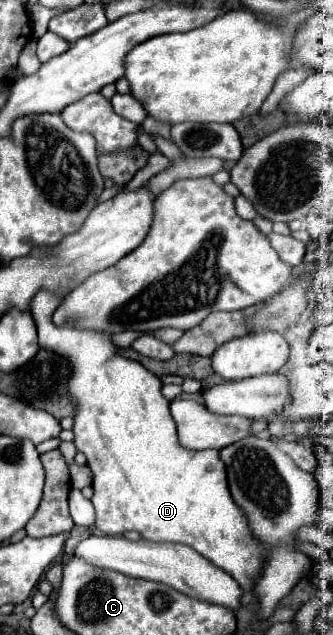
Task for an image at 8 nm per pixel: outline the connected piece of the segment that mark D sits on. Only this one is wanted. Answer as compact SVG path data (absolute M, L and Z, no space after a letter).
M39 291L33 297L33 319L37 325L37 333L39 333L39 347L43 349L51 349L57 351L59 355L65 355L73 367L73 375L69 379L69 393L77 405L77 415L73 417L75 425L73 425L73 433L75 433L75 447L77 451L81 451L87 457L87 467L93 471L93 497L91 503L95 507L95 527L105 533L105 535L123 535L127 531L137 531L143 535L143 539L149 541L175 541L175 543L183 543L193 547L197 553L205 555L205 559L209 559L211 563L217 563L217 567L221 567L223 571L229 571L229 575L237 577L237 583L241 583L241 587L245 587L245 603L255 601L253 595L253 585L255 579L259 577L259 573L263 573L263 565L265 565L265 549L257 543L255 535L249 531L249 525L245 523L245 515L241 515L241 509L233 503L231 495L229 495L229 487L227 487L227 475L225 475L225 467L223 461L219 457L217 449L205 449L205 451L187 451L177 443L177 433L175 433L175 421L171 417L169 411L169 401L161 395L161 379L155 377L151 371L147 371L139 361L133 359L125 359L117 353L117 347L111 343L109 333L99 333L99 331L77 331L75 327L57 327L51 323L51 315L53 311L59 307L61 297L57 295L49 295L47 291Z

